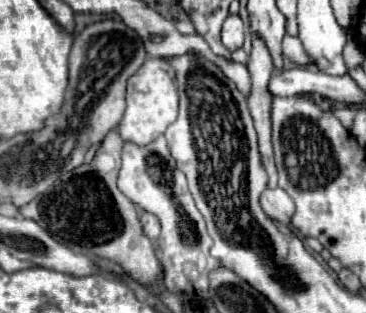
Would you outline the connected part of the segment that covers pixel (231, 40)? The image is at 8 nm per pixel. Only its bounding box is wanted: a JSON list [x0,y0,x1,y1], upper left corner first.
[221,16,245,52]

